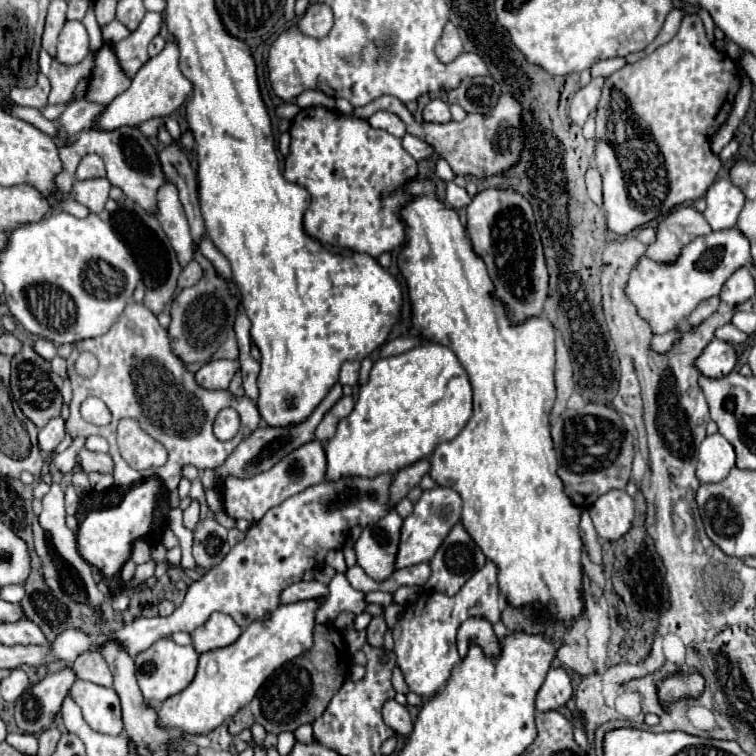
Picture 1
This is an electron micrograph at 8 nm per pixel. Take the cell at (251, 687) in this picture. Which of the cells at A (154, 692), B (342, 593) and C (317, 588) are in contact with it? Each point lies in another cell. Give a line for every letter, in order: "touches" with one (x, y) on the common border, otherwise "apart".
A: touches (179, 692)
B: touches (315, 615)
C: touches (302, 600)

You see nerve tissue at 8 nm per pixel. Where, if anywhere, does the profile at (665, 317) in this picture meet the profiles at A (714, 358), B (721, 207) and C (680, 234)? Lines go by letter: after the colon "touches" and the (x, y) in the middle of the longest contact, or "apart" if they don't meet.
A: apart
B: touches (724, 229)
C: touches (679, 252)

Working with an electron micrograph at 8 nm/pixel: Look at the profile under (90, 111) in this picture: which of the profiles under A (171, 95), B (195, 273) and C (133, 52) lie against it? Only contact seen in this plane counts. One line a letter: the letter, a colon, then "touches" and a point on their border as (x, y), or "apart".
A: touches (99, 114)
B: apart
C: apart

